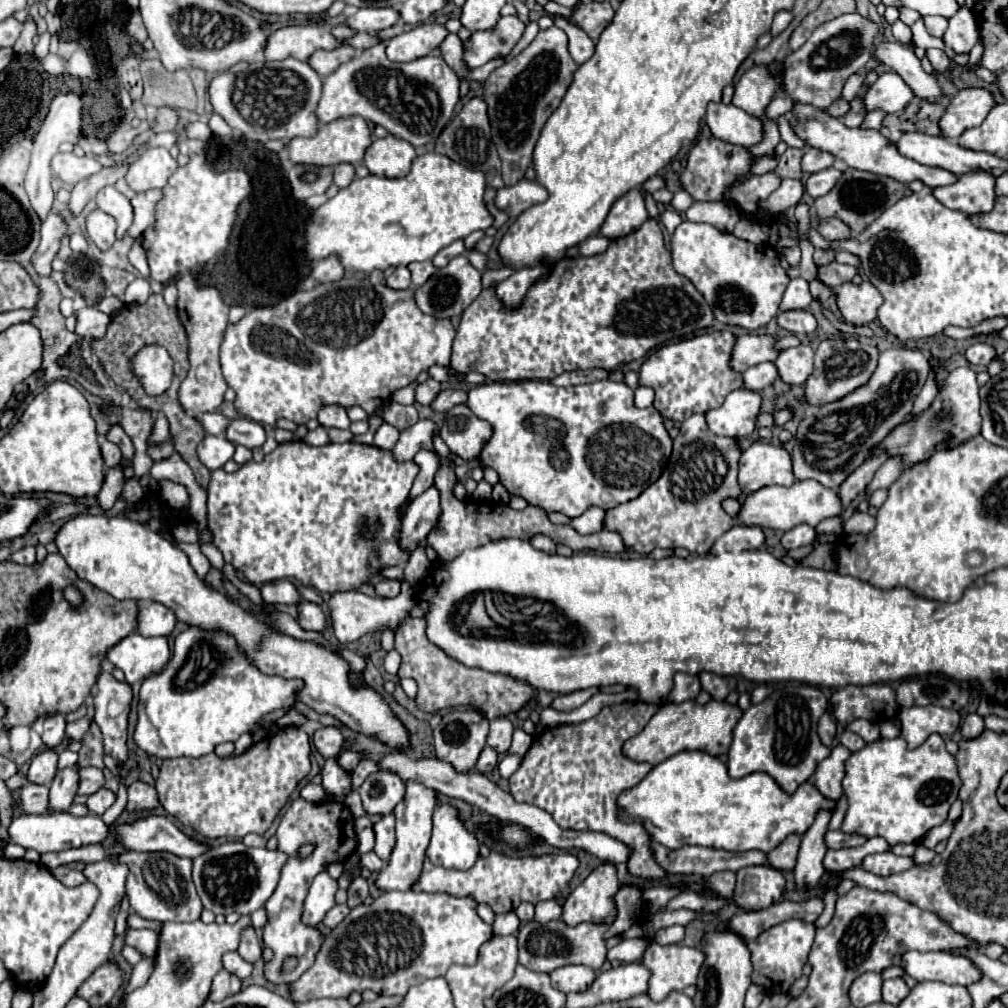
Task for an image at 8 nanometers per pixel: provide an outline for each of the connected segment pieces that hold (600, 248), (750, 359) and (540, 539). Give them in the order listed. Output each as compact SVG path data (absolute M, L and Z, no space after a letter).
M589 236L589 240L583 240L579 244L579 256L597 256L597 254L603 254L609 246L609 238L605 236Z
M739 336L737 344L733 344L729 366L735 372L745 372L749 366L761 364L761 362L773 362L779 352L773 350L773 344L777 342L775 336Z
M545 534L533 536L533 538L531 538L531 544L533 544L537 550L543 550L543 552L547 552L547 554L555 554L555 542L553 542L549 536L545 536Z

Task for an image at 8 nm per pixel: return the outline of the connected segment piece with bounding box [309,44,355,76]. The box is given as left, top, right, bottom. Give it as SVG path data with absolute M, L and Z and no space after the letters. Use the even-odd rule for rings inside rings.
M347 44L337 46L335 50L317 50L309 58L309 66L319 74L319 76L329 76L339 64L351 60L355 56L355 50Z

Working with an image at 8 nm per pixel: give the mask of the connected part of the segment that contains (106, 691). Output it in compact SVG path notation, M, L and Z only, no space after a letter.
M101 670L97 676L95 722L103 732L105 754L119 762L127 760L127 716L131 706L131 686L117 682L111 672Z

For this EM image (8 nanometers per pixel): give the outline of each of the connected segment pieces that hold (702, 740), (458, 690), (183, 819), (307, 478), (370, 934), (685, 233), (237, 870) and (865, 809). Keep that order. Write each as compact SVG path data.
M695 700L683 704L663 704L659 712L649 720L645 730L635 738L631 738L629 742L625 742L623 754L635 762L649 762L653 766L661 764L669 756L683 750L701 750L711 756L727 754L733 738L733 728L741 718L741 714L743 712L739 706L719 702L719 700L709 700L703 706L697 704Z
M405 618L395 630L395 650L401 654L401 668L397 672L399 678L413 678L419 686L415 704L423 712L439 712L441 708L453 706L473 706L485 718L493 720L499 716L507 716L517 712L527 700L535 698L535 690L511 676L491 674L479 668L467 668L461 662L447 656L435 644L427 640L425 620L423 618Z
M287 726L267 734L265 740L259 740L235 758L207 754L201 758L163 760L155 788L167 814L205 838L265 834L291 792L311 772L309 754L309 736L297 726Z
M303 440L285 442L285 444L279 444L271 454L265 454L265 460L261 462L249 460L231 474L225 470L211 472L209 490L207 490L209 492L209 524L207 526L213 534L213 544L221 550L225 562L233 564L235 570L239 570L251 584L265 584L265 582L275 582L283 578L295 578L303 586L317 588L319 592L327 592L327 594L333 594L337 590L357 590L363 582L367 582L381 568L399 566L409 560L409 552L403 552L399 548L399 530L401 530L399 510L409 500L409 490L413 486L417 472L419 472L419 466L413 460L397 462L389 450L381 450L377 446L367 446L367 444L357 444L357 442L345 442L345 444L331 442L325 446L309 446Z
M385 892L371 906L355 906L345 920L333 928L325 938L317 952L315 964L295 982L289 984L289 1000L299 1004L313 998L349 998L351 992L373 990L377 994L397 994L405 996L405 992L413 984L421 984L421 980L445 976L451 964L473 966L477 962L477 952L483 942L493 936L489 924L485 924L477 912L477 902L471 898L455 898L449 894L427 894L427 892Z
M689 220L681 222L671 234L673 268L693 282L721 324L741 326L745 330L765 326L779 312L779 302L789 278L779 260L769 258L773 252L775 250L769 246L757 246L747 240L739 240L729 232L717 230L711 224Z
M225 842L193 860L193 884L203 908L211 910L213 914L251 914L275 892L285 860L287 856L279 850L271 852L267 848L247 848L241 842Z
M931 734L919 748L909 750L905 740L893 738L893 740L877 740L871 744L865 744L865 748L853 752L849 760L845 762L845 776L843 776L843 792L847 796L847 812L845 820L841 824L843 832L857 832L867 838L881 836L891 846L895 844L915 844L923 840L923 836L933 828L947 820L947 812L951 802L955 802L961 780L957 774L955 758L945 750L945 742L939 734Z

